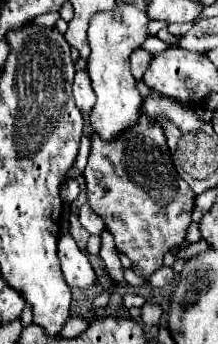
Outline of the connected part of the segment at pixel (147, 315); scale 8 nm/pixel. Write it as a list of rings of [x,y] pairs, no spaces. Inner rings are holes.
[[[145,303],[143,307],[141,307],[141,321],[145,323],[145,325],[157,325],[159,323],[159,319],[161,319],[161,315],[163,315],[163,311],[161,311],[161,307],[159,305],[151,305],[151,303]]]

